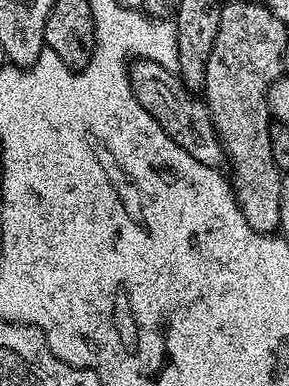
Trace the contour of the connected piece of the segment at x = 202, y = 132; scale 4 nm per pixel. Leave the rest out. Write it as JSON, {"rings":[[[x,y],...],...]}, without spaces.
{"rings":[[[134,59],[129,65],[128,81],[135,103],[141,111],[151,114],[152,120],[164,130],[175,146],[187,150],[187,154],[191,154],[195,162],[203,162],[203,166],[208,168],[220,169],[226,163],[225,151],[211,122],[209,108],[204,99],[197,97],[196,100],[193,97],[196,95],[181,83],[180,76],[148,59]]]}

